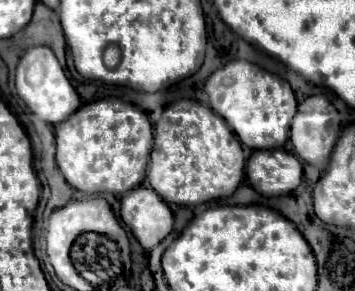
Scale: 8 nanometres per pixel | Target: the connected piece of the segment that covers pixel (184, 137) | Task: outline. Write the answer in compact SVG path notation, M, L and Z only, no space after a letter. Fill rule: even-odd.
M196 100L168 105L154 126L154 148L146 170L150 186L170 204L196 206L232 196L244 178L244 154L226 120Z

